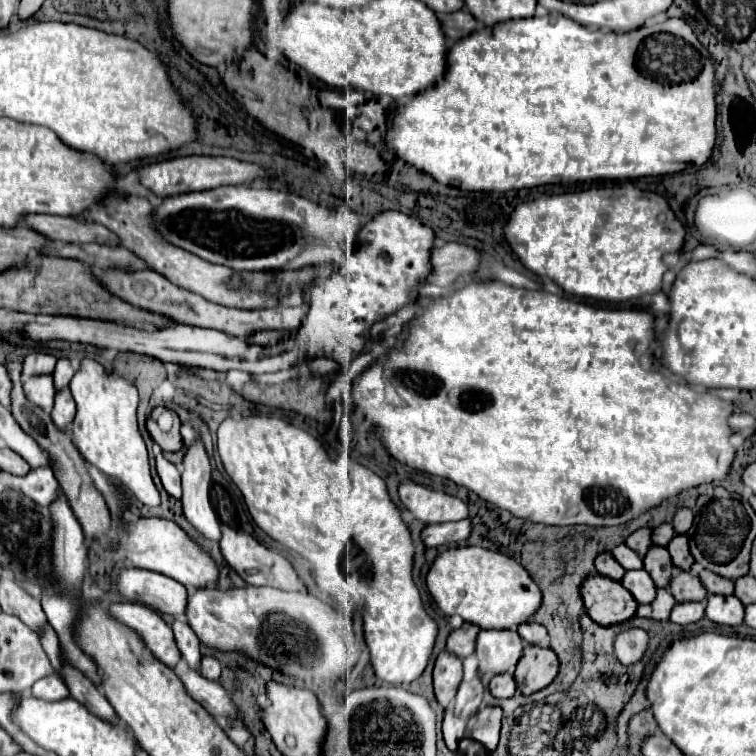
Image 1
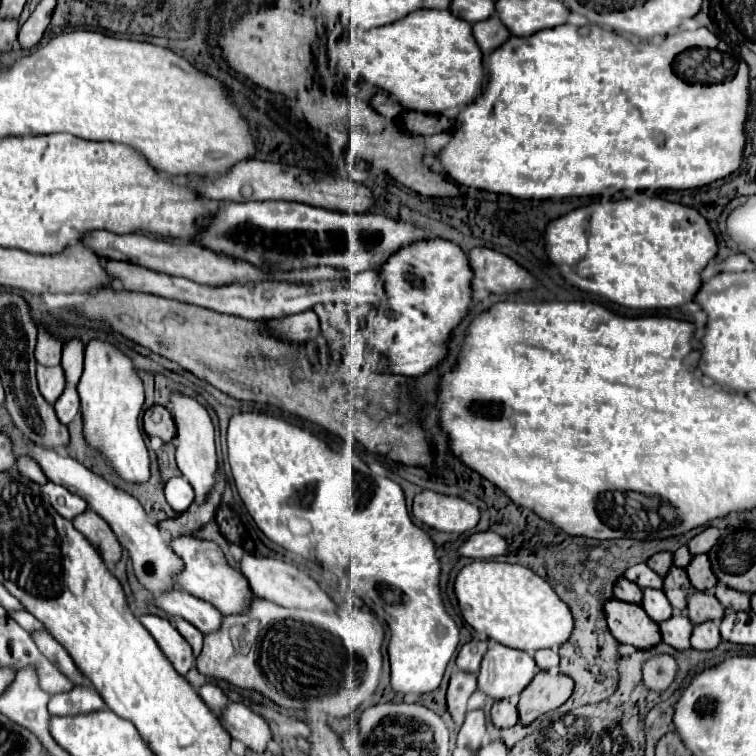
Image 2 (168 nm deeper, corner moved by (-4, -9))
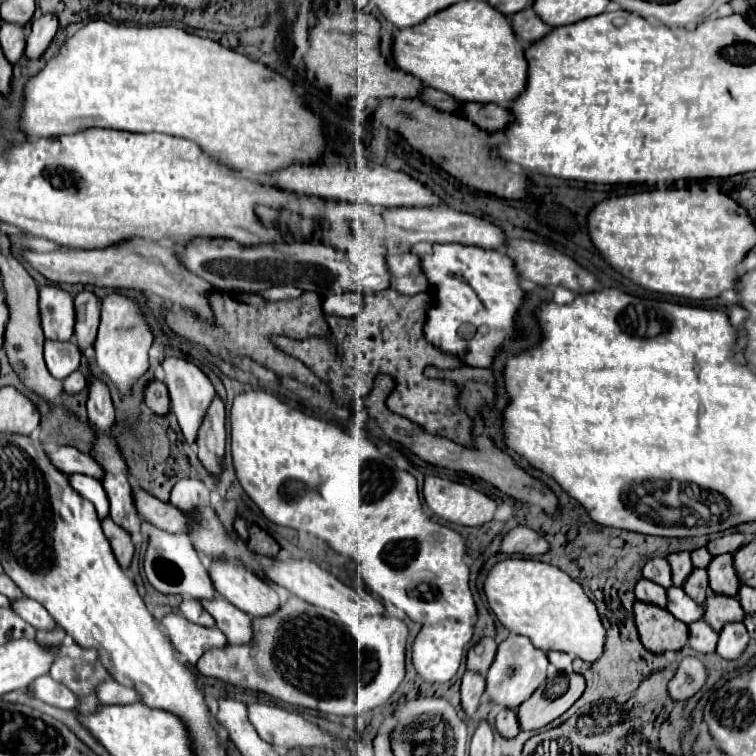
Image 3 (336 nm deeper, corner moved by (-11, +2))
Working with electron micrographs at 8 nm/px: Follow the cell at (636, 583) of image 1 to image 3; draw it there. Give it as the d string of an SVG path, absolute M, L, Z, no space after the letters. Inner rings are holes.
M670 587L668 589L668 607L666 607L676 619L684 621L684 623L694 623L694 621L700 621L704 617L704 607L698 605L696 601L692 601L684 589L676 589L676 587Z

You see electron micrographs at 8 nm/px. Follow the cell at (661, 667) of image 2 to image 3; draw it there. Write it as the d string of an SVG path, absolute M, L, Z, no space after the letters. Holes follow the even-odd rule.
M684 657L674 679L668 685L670 697L674 701L688 701L706 685L706 679L708 679L708 669L704 667L704 663L696 657Z

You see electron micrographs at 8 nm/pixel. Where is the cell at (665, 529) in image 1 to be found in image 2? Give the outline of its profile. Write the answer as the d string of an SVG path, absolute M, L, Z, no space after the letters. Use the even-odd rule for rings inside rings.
M679 546L673 554L673 564L679 566L679 568L685 568L689 564L689 560L691 560L691 554L689 554L687 546Z

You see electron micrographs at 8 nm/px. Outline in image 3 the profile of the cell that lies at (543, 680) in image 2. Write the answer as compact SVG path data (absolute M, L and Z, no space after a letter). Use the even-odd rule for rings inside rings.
M572 673L568 677L568 691L558 697L558 699L546 699L544 689L536 689L536 693L524 701L524 705L520 705L518 709L518 723L524 731L534 731L534 729L542 729L548 723L552 723L554 719L558 719L562 713L566 713L584 693L586 683L584 677L580 677L578 673Z

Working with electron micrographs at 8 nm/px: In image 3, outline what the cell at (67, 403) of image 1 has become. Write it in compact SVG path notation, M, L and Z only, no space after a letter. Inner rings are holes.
M74 371L74 373L70 373L68 379L64 379L64 389L68 393L78 393L84 387L86 387L86 377L80 371Z

